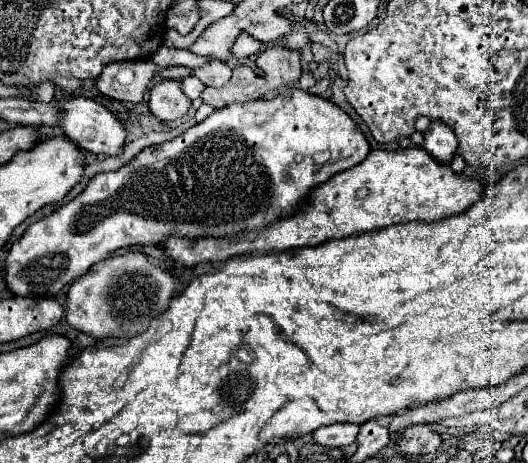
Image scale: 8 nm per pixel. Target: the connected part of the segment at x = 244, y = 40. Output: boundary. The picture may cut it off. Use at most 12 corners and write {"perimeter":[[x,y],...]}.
{"perimeter":[[244,31],[236,39],[233,54],[238,59],[252,57],[262,43]]}

